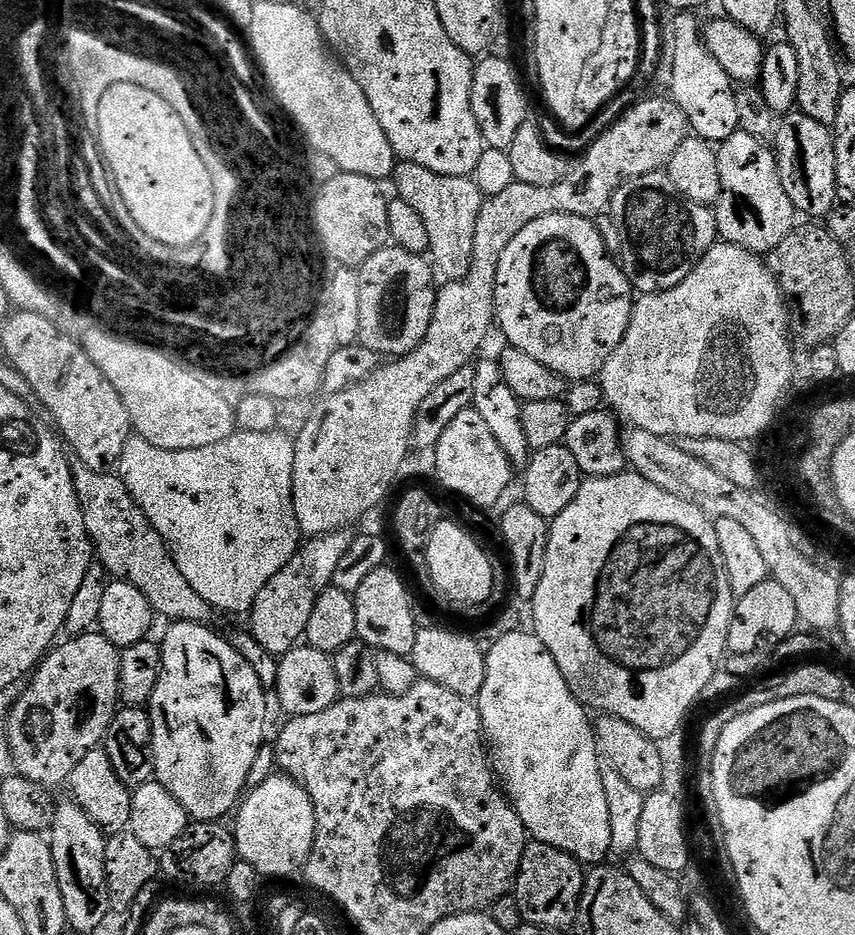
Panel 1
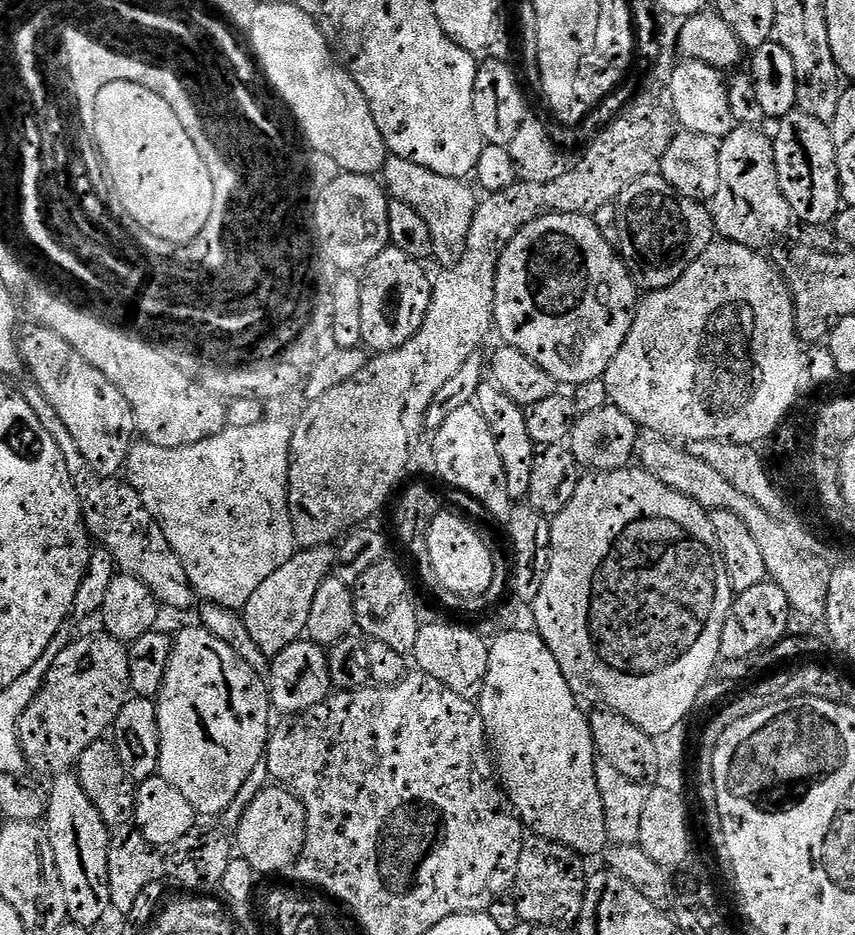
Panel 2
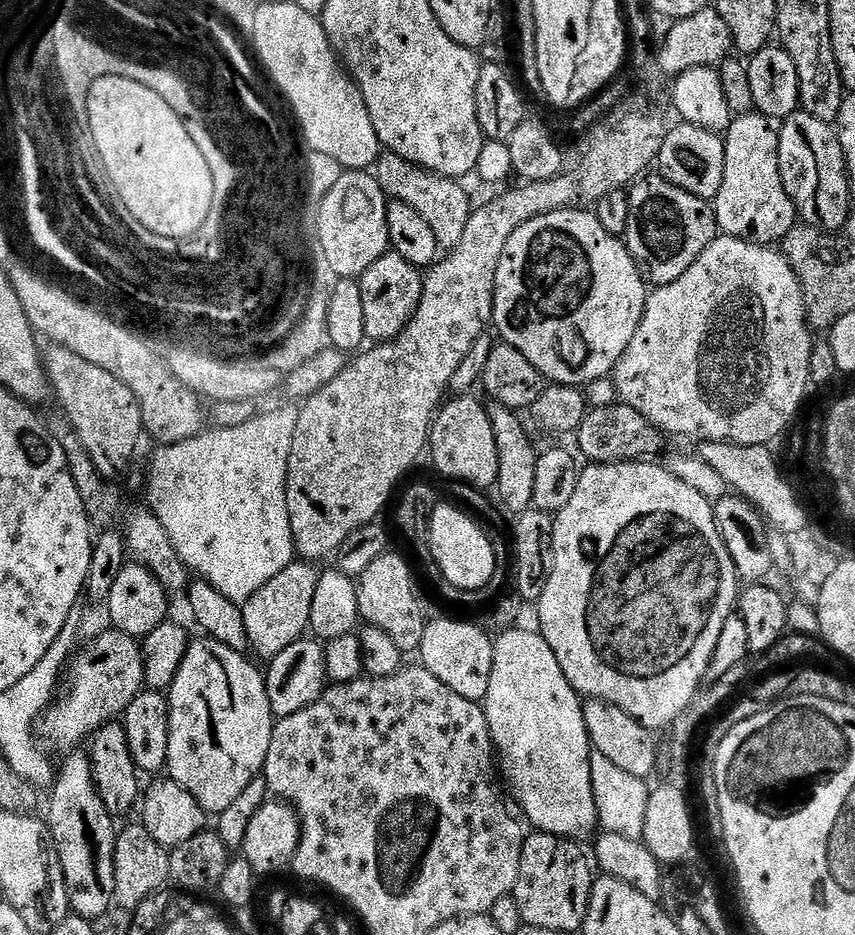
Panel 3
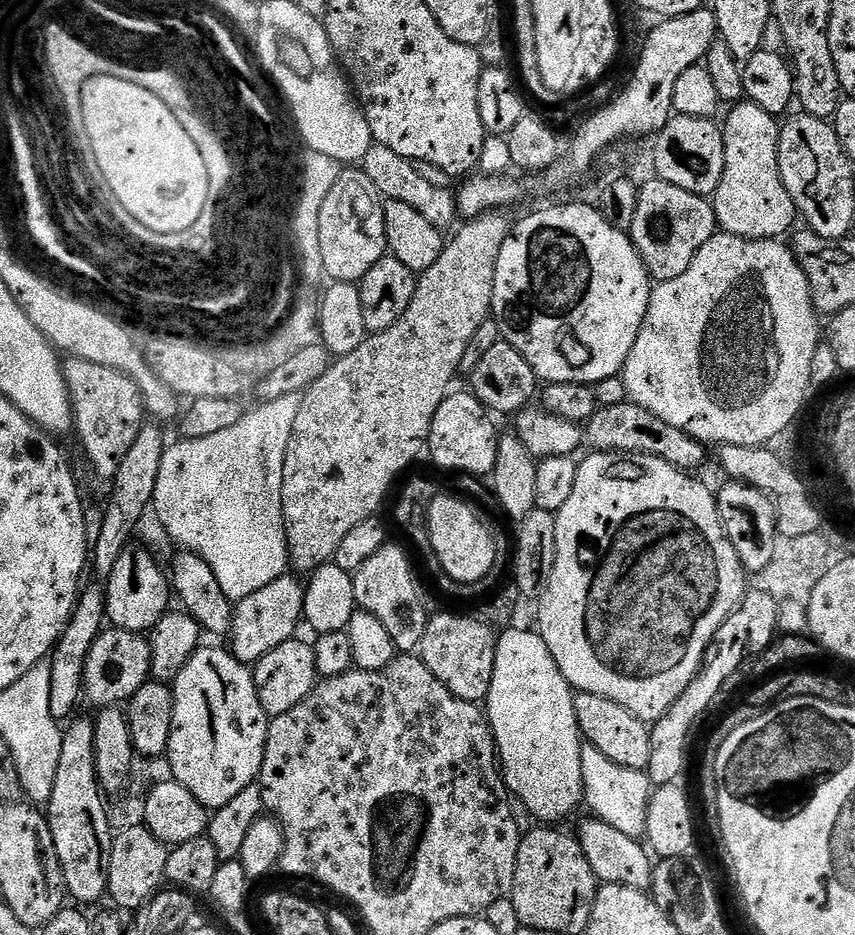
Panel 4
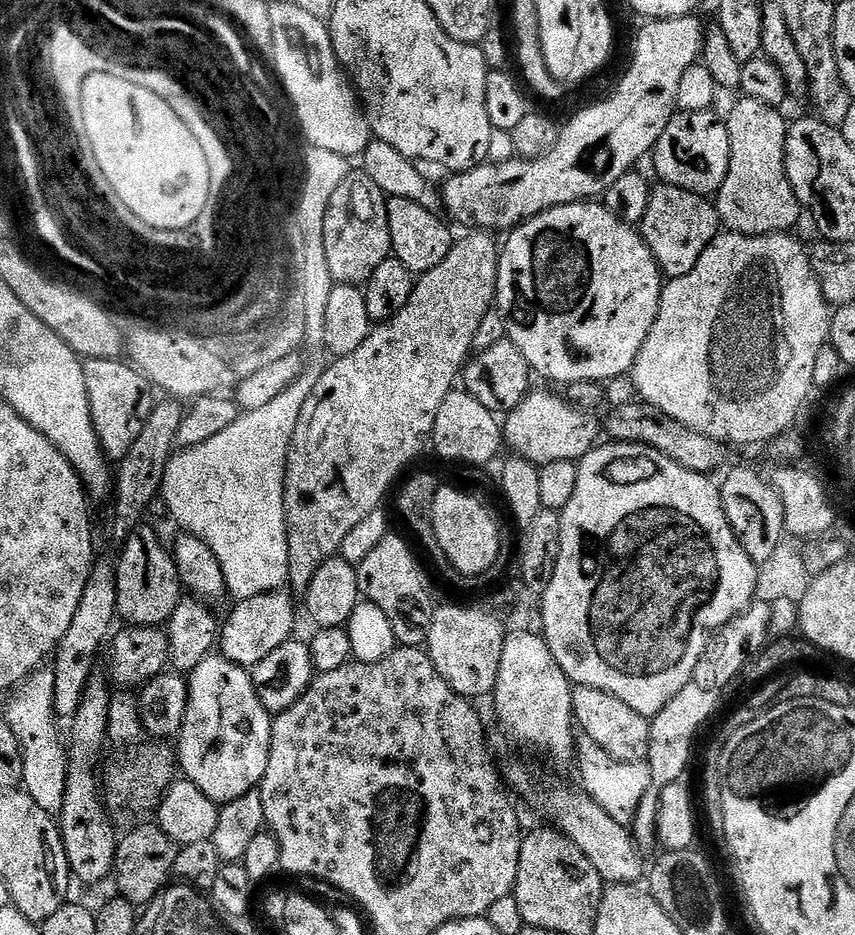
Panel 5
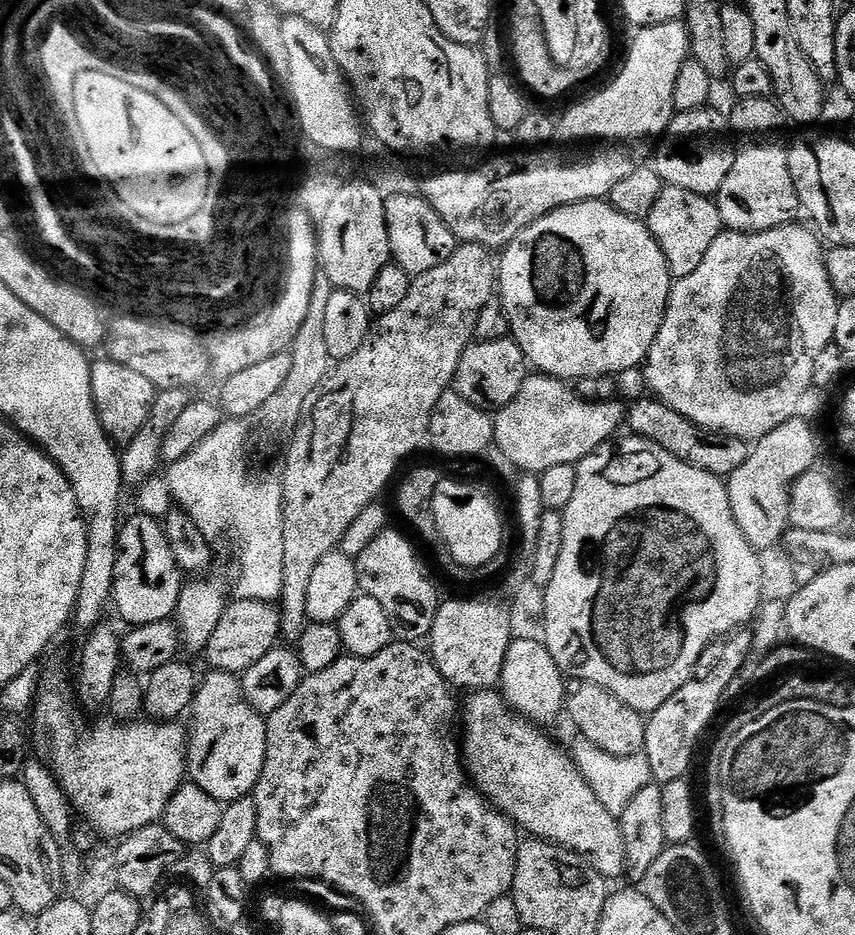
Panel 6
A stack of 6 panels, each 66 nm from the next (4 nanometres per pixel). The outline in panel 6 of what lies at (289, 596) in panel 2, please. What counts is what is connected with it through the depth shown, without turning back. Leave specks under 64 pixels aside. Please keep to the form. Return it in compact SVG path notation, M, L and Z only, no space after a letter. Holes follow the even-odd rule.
M241 598L231 601L202 651L207 667L213 671L242 674L260 658L264 658L272 648L277 647L282 626L284 622L281 611L271 603Z

